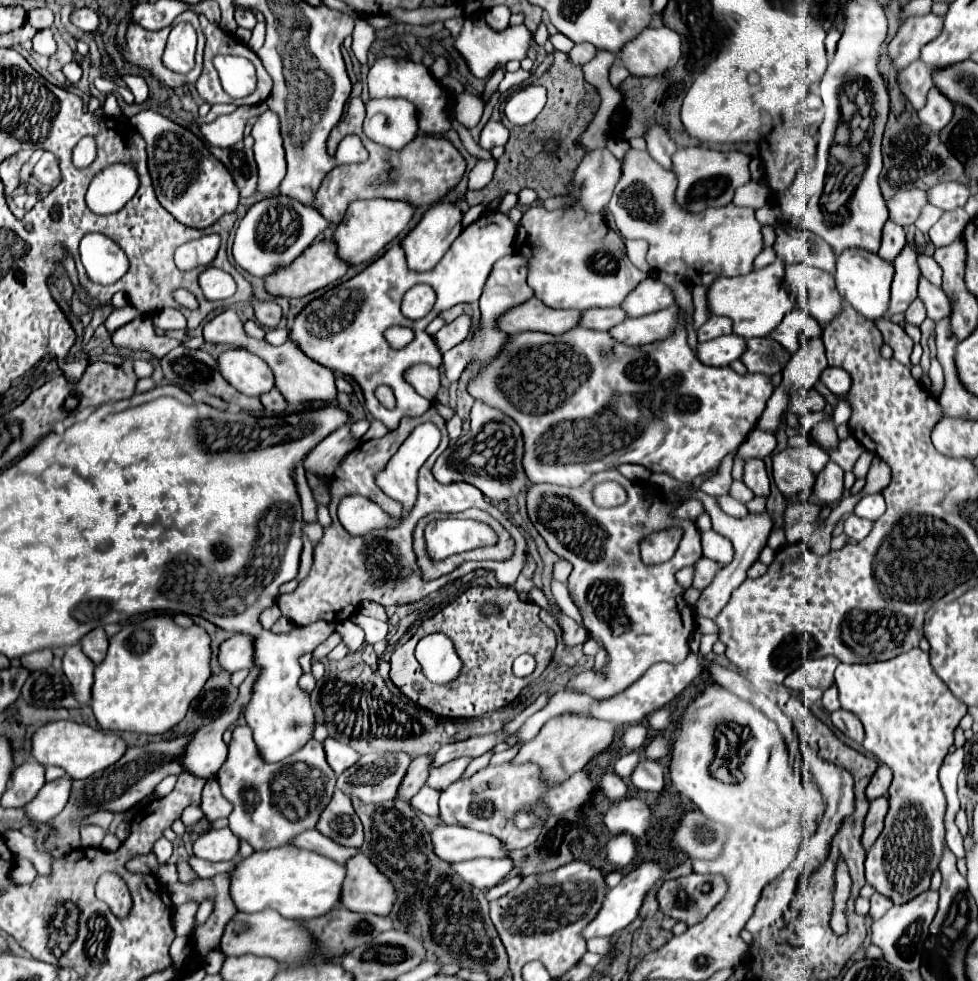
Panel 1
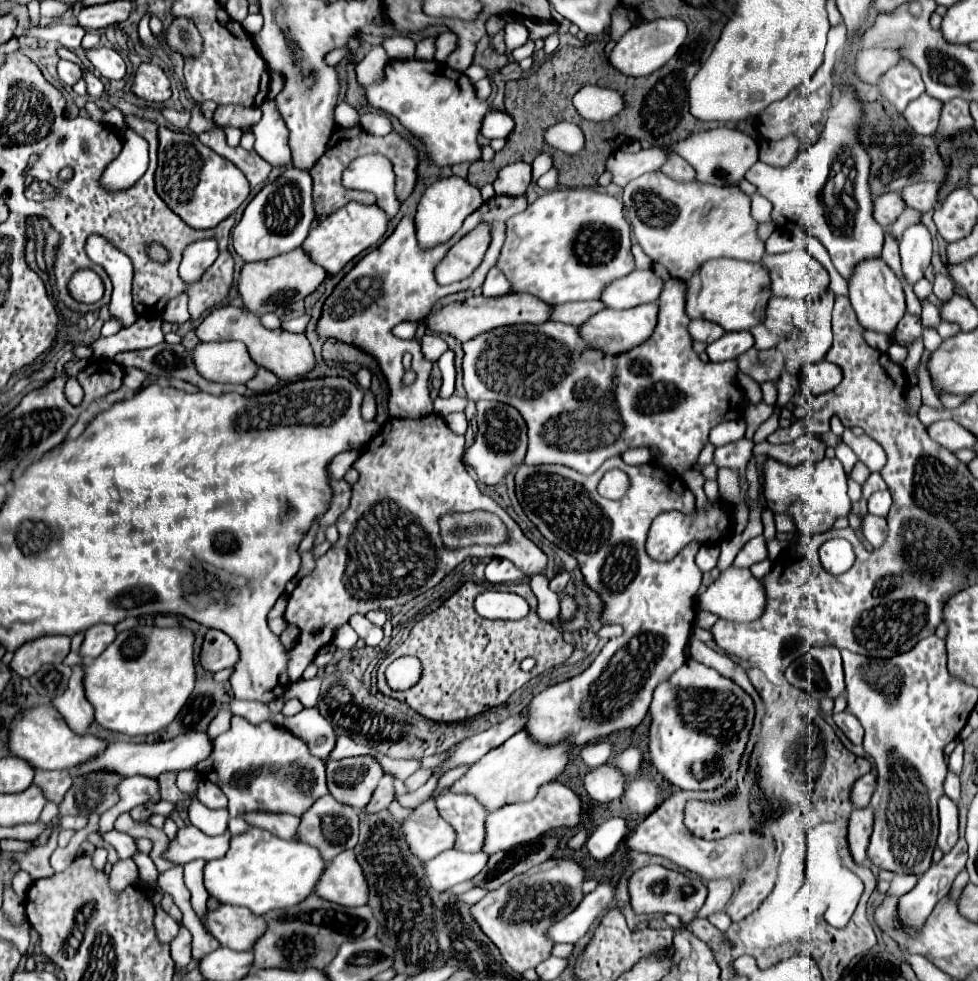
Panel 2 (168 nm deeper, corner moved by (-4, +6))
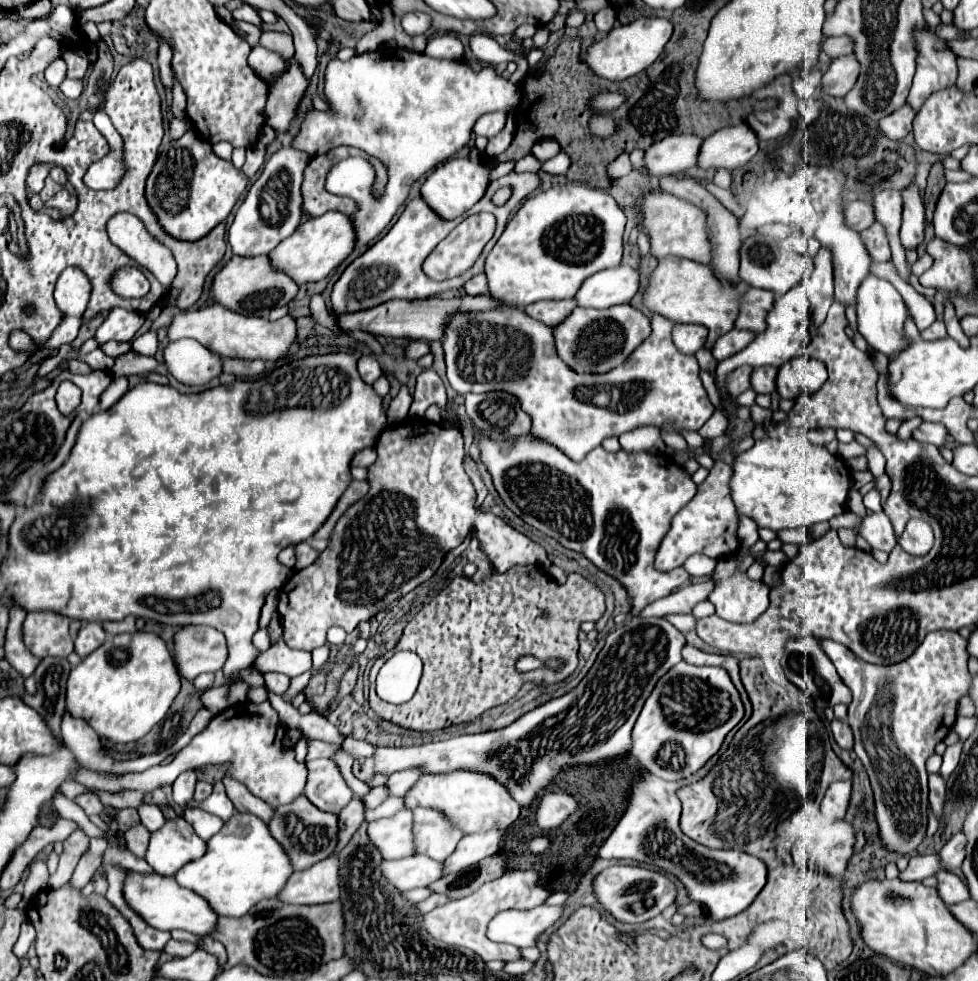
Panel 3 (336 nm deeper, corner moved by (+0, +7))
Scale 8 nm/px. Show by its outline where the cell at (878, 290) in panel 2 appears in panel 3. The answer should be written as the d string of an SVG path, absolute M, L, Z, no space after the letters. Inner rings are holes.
M869 274L859 286L855 302L857 302L855 304L855 308L857 308L857 330L873 350L889 356L889 354L897 354L909 346L909 340L903 334L903 322L907 318L907 306L903 302L901 294L897 294L893 284L889 284L883 278Z

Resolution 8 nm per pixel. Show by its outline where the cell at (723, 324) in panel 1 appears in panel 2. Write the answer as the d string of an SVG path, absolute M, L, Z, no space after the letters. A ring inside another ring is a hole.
M695 319L689 323L689 335L693 341L703 341L703 343L713 343L723 335L723 327L719 327L717 323L705 321L705 319Z

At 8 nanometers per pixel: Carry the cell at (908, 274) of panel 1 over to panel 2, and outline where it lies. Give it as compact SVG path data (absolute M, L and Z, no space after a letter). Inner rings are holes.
M923 223L911 225L899 241L899 251L905 281L915 285L931 263L931 235L927 227Z

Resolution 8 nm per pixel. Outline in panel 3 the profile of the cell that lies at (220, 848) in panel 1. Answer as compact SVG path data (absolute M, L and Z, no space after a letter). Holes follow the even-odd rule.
M175 818L151 834L145 860L157 874L173 876L187 862L201 858L205 852L207 844L197 838L195 830L183 818Z

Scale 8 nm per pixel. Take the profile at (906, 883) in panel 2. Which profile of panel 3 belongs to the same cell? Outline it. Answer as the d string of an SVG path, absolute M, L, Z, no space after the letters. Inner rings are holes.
M931 854L931 856L913 856L909 860L909 866L899 874L899 878L905 880L905 882L921 882L923 878L933 876L937 870L939 870L937 854Z

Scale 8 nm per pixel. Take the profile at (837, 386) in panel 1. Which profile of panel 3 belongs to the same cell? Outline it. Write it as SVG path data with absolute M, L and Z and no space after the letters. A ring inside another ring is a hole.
M809 356L793 358L779 368L777 392L781 394L781 398L797 400L801 394L817 392L825 384L825 378L827 370L821 360Z

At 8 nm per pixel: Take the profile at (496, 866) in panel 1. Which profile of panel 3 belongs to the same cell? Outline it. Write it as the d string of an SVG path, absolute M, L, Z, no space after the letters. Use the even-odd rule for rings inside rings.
M415 854L401 860L385 860L381 864L383 876L399 890L413 890L429 886L445 876L445 864L435 862L429 856Z

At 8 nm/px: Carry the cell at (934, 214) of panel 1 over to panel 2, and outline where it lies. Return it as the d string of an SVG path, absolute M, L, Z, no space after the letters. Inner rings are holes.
M911 209L911 211L903 211L901 215L899 215L899 219L893 223L893 225L889 225L889 233L899 241L899 237L901 237L901 233L909 227L909 225L913 225L913 223L919 223L921 221L921 213L919 211L915 211L915 209Z

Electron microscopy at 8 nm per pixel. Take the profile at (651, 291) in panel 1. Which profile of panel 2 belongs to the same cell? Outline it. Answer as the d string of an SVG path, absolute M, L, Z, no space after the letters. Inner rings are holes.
M651 269L647 271L631 271L629 275L615 279L601 291L601 303L605 303L607 309L629 309L643 303L657 301L659 293L663 289L663 281L655 277Z

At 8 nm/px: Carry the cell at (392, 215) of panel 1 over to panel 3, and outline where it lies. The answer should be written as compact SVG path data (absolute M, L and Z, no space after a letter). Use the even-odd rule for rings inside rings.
M327 212L319 218L309 218L307 222L303 222L289 240L281 242L281 246L277 246L273 254L269 254L269 258L273 266L285 270L297 284L305 284L323 280L353 252L355 244L357 234L353 228L353 220L343 212Z

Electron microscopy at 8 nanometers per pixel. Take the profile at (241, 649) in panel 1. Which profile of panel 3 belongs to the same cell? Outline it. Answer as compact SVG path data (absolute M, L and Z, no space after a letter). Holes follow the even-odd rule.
M187 626L175 634L175 662L179 674L187 680L197 678L203 672L217 672L227 660L227 642L225 636L209 626Z

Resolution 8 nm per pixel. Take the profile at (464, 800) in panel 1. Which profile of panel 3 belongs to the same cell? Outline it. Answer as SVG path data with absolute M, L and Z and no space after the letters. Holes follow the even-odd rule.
M415 808L415 834L417 834L417 854L431 856L439 862L449 858L457 848L463 832L445 818L441 810L435 808Z

